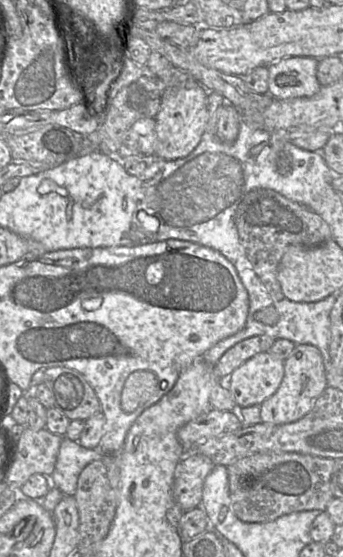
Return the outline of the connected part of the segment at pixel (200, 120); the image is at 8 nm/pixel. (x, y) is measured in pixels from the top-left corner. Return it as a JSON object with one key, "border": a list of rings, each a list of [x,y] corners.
{"border":[[[197,82],[194,88],[170,87],[162,92],[161,106],[154,117],[156,140],[154,156],[176,160],[188,156],[200,143],[206,130],[208,91]]]}

